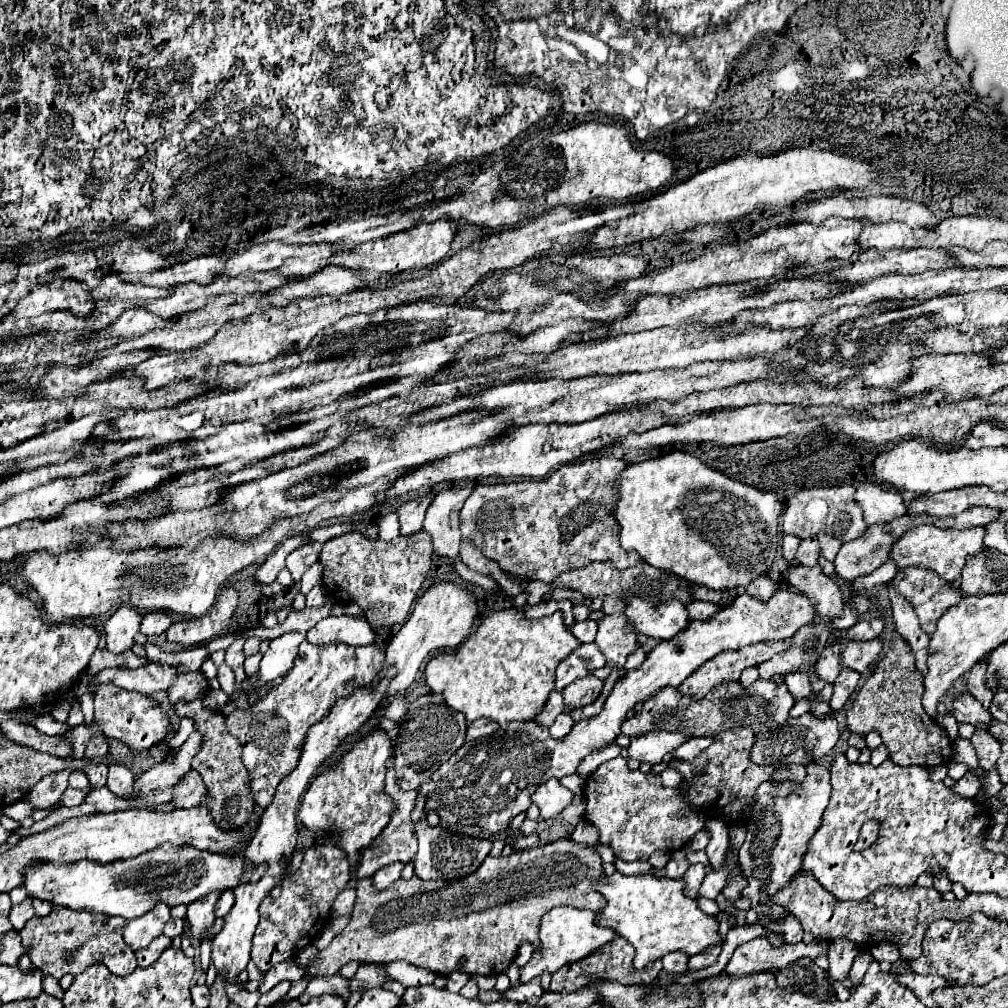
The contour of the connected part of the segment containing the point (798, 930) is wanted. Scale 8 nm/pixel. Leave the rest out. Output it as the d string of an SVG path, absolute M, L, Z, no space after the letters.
M759 914L759 924L765 930L783 936L783 942L787 944L797 944L803 938L803 928L799 920L795 920L791 914L787 914L785 918L771 918L771 916Z

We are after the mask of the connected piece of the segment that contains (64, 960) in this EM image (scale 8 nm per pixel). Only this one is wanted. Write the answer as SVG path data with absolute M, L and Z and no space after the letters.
M53 906L53 912L45 918L33 918L21 930L23 946L29 948L29 958L35 968L43 974L51 974L53 978L63 978L65 974L79 974L89 964L101 962L109 968L111 974L127 976L137 968L135 952L123 940L125 920L119 916L109 916L103 913L93 913L71 908Z

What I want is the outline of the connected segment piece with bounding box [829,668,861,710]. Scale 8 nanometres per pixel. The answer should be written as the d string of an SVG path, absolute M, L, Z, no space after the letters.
M843 668L843 670L841 670L841 674L837 676L837 680L835 680L835 684L833 684L833 698L831 698L831 702L829 702L831 710L841 710L841 708L847 704L849 696L851 696L851 694L855 692L855 688L857 688L859 678L861 678L861 674L855 672L855 670L851 670L851 668Z

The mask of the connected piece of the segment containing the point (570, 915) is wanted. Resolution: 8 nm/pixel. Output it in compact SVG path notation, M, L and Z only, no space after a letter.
M561 906L549 910L541 918L541 946L537 952L533 952L533 958L519 970L519 982L529 982L535 976L541 976L543 970L555 972L565 964L577 962L585 956L589 956L595 948L607 944L615 934L603 926L597 926L593 910L579 910L571 906Z

